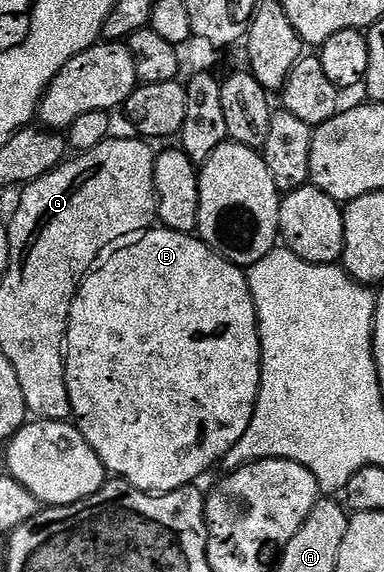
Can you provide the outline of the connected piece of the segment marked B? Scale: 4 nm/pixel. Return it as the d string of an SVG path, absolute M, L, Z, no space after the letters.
M149 228L135 240L116 249L89 272L76 289L76 299L72 301L68 313L64 355L66 388L70 392L74 424L82 432L86 444L94 448L98 460L102 460L105 471L148 494L165 494L193 485L200 480L196 478L202 477L215 462L217 465L223 460L226 452L230 452L230 448L242 440L242 432L246 432L254 416L256 397L260 391L260 328L256 324L256 305L248 287L247 273L192 234Z

